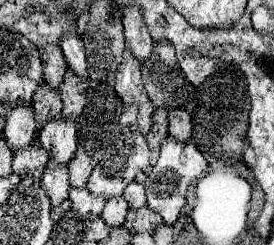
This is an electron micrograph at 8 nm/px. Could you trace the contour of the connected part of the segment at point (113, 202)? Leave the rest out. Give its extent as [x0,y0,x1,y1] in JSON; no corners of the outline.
[102,197,128,227]

